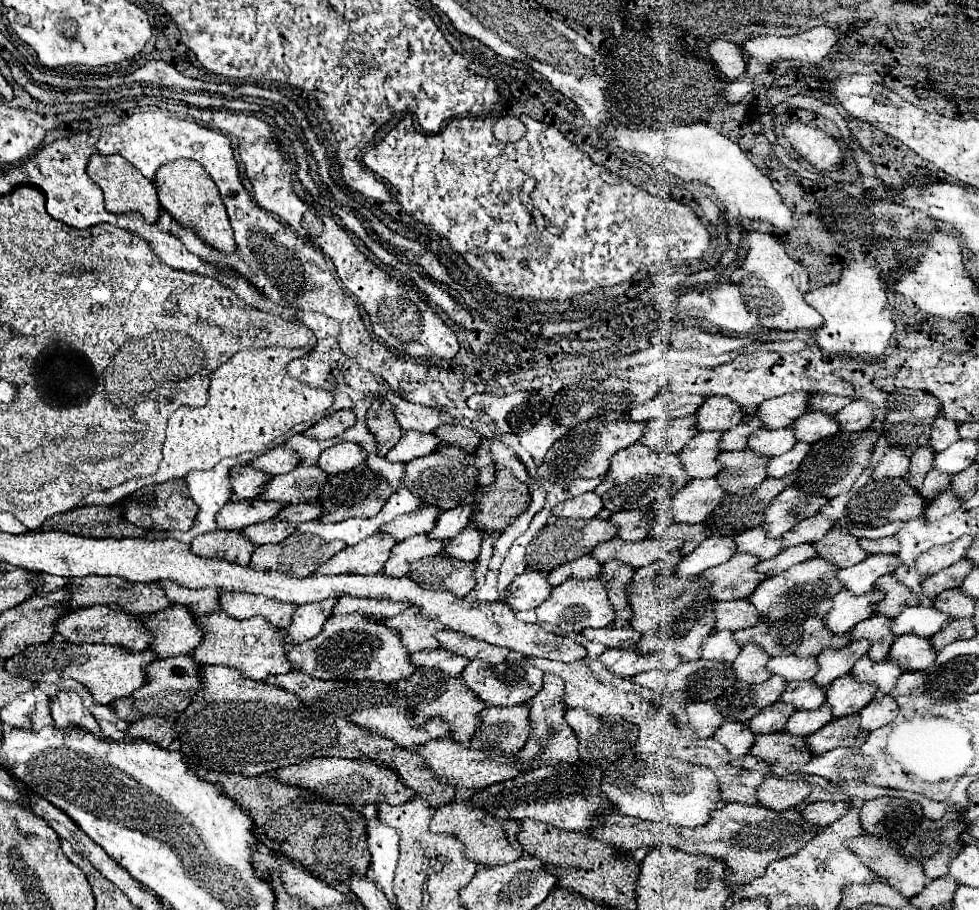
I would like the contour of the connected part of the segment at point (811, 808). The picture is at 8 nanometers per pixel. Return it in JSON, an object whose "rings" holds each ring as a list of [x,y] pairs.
{"rings":[[[814,802],[802,808],[802,816],[804,820],[816,824],[816,826],[828,826],[832,822],[836,822],[840,816],[844,816],[850,808],[850,802]]]}

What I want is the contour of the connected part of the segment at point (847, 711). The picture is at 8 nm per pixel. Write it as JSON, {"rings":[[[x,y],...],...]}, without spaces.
{"rings":[[[842,676],[826,688],[826,706],[832,710],[834,718],[856,714],[864,708],[876,694],[876,686],[858,684],[852,676]]]}

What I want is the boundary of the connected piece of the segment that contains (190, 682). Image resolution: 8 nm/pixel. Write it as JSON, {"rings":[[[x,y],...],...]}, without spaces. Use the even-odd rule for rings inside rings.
{"rings":[[[190,656],[154,660],[152,664],[148,664],[148,668],[144,668],[144,672],[148,672],[148,684],[144,684],[144,688],[138,688],[136,692],[132,692],[132,696],[126,696],[124,700],[114,700],[110,706],[116,716],[128,724],[152,716],[170,716],[174,712],[182,712],[200,688],[196,668],[198,664]]]}

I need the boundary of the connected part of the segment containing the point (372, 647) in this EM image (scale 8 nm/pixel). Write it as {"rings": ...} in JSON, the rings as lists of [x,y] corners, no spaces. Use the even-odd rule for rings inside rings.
{"rings":[[[356,614],[330,616],[318,636],[292,646],[286,656],[292,668],[318,680],[372,680],[392,684],[406,680],[416,670],[396,632],[382,622]]]}

